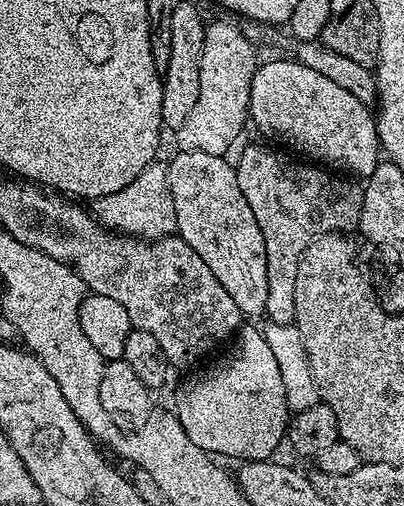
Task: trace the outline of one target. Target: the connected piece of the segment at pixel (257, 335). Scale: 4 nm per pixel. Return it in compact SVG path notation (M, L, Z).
M248 324L241 325L238 331L238 339L240 338L240 354L236 354L228 363L225 364L221 370L216 370L213 374L208 374L205 378L200 378L197 382L192 382L184 391L180 394L180 407L174 410L177 418L180 419L182 428L186 428L186 436L190 436L190 440L194 440L194 444L198 444L198 448L202 448L208 454L213 456L221 456L225 454L228 458L240 458L239 460L247 460L249 462L262 462L273 457L272 454L276 449L279 448L280 442L285 441L286 431L290 421L290 411L286 400L286 389L285 385L282 384L282 375L279 372L279 366L276 360L274 360L273 349L269 347L266 342L266 336L264 335L263 329L248 326Z

